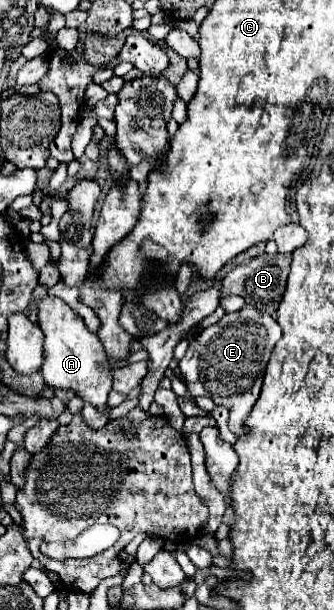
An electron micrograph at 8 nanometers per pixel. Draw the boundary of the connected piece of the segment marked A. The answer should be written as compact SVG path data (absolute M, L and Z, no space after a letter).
M46 296L38 302L40 308L40 328L44 332L44 366L42 376L50 388L72 388L86 402L94 404L98 410L106 410L108 392L112 390L112 372L104 368L104 348L94 332L90 332L84 320L60 298Z

